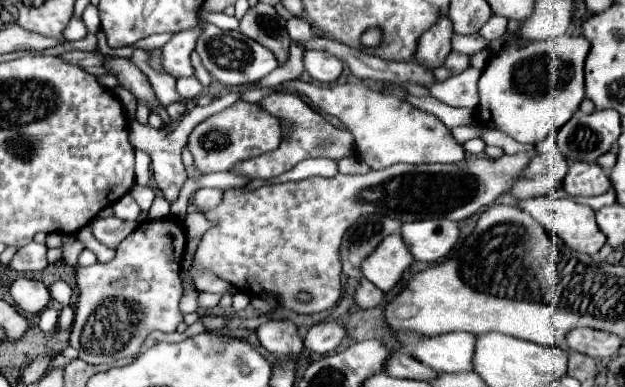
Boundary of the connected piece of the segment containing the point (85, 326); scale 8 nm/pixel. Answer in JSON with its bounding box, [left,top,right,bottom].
[69,219,185,365]

